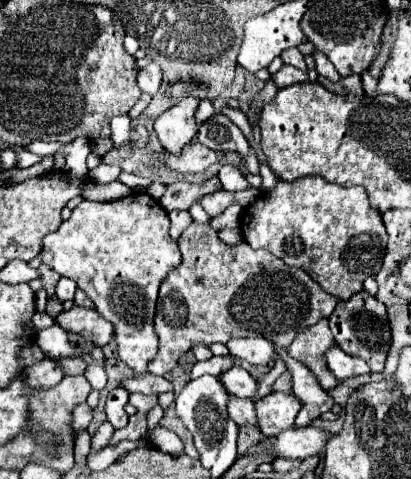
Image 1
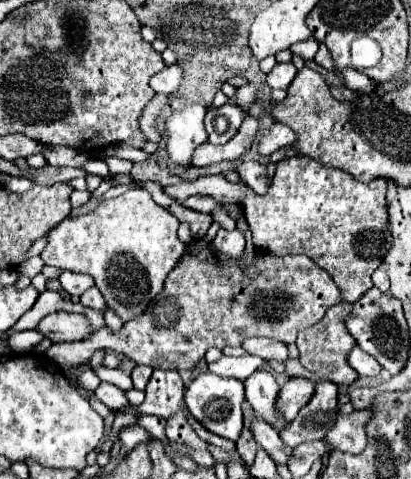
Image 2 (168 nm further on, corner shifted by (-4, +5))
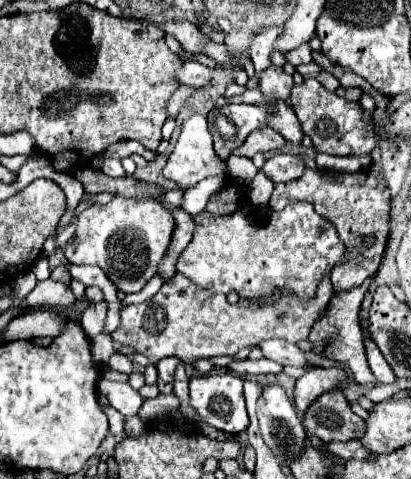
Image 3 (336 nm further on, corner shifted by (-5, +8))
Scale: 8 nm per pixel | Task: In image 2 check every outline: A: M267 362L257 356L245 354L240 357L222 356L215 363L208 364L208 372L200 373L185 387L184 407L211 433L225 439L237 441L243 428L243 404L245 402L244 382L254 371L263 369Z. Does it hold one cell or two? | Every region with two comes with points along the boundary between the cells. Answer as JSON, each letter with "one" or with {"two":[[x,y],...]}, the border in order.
{"A":{"two":[[208,370],[219,376],[238,378],[242,381]]}}

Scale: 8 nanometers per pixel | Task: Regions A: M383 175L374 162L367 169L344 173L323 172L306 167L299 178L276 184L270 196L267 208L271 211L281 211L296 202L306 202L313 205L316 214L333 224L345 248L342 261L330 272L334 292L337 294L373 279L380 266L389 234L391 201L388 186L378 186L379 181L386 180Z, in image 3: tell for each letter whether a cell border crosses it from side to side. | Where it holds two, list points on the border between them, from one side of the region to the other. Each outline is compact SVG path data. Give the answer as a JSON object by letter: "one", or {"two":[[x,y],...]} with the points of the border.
{"A":"one"}

